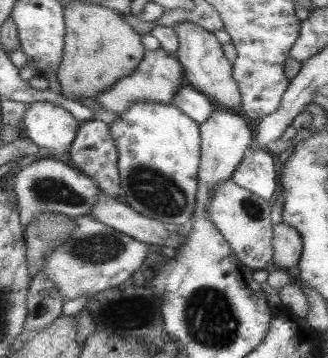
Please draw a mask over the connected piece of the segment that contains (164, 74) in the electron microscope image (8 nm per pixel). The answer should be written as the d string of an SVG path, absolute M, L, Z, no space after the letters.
M161 47L155 50L144 50L143 58L135 70L129 75L119 78L107 90L97 94L94 100L97 101L101 111L111 111L115 114L123 113L123 109L127 109L127 105L131 105L131 101L139 101L139 99L169 105L173 102L175 89L179 89L183 79L182 65L174 54L165 52Z

